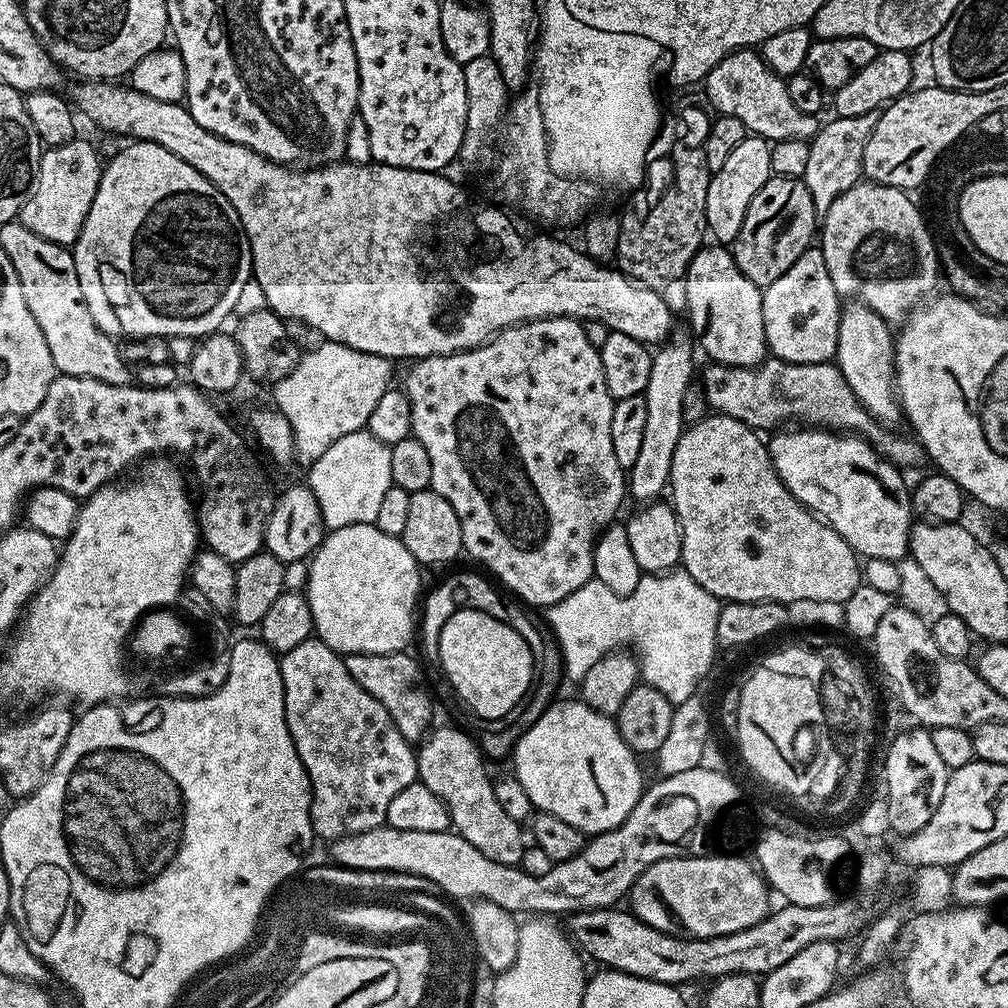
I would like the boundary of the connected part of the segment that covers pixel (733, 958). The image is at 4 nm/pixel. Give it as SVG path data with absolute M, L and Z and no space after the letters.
M841 898L822 906L796 906L785 903L781 907L777 912L775 909L762 922L758 922L746 930L714 938L689 938L683 934L670 936L662 930L654 930L654 926L646 926L646 922L633 916L631 911L624 909L623 912L623 907L620 906L573 912L567 917L566 931L581 953L588 958L593 956L600 963L597 965L617 968L620 972L654 982L684 986L687 980L700 980L703 976L719 978L735 972L744 972L748 976L759 977L761 974L778 970L778 966L790 962L790 958L794 958L794 954L798 954L798 950L806 950L806 946L812 945L813 942L822 942L823 940L844 942L851 932L859 933L865 929L870 920L870 916L867 916L864 911L856 909L854 901L841 900Z

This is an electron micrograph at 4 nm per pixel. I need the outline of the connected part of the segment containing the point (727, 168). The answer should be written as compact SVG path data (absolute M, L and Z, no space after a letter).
M751 134L745 135L742 142L738 142L738 147L730 153L730 158L726 158L726 163L722 165L722 170L712 173L712 181L710 186L706 190L706 222L708 223L708 232L710 233L711 239L712 236L717 245L728 246L731 245L733 240L738 238L738 230L742 230L742 218L746 218L746 210L750 206L750 202L754 198L754 194L758 194L758 190L762 190L762 186L768 179L774 175L772 171L772 144L769 141L762 139L760 136L754 136Z

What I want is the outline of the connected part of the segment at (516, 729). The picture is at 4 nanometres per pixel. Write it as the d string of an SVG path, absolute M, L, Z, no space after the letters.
M504 599L504 621L518 634L522 634L526 646L530 646L532 681L526 690L526 694L522 694L522 698L514 706L511 715L494 718L493 720L487 720L481 716L469 719L470 722L466 725L466 731L475 740L481 752L484 753L489 761L500 760L503 756L511 757L513 755L520 735L530 726L534 726L534 722L538 722L538 718L548 709L549 704L557 699L558 693L556 691L560 688L560 680L562 681L561 661L559 659L551 660L548 657L548 644L544 641L544 636L540 633L539 626L523 612L525 609L519 603L516 603L517 605L515 603L511 599Z

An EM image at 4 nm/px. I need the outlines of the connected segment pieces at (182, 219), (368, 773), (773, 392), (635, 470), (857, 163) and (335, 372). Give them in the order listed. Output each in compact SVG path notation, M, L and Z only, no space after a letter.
M138 140L128 142L124 149L113 158L112 161L103 165L98 190L94 194L94 202L86 214L86 222L82 226L80 236L74 245L74 255L76 258L76 273L78 282L82 282L82 298L84 305L90 310L94 322L104 333L113 338L137 338L147 336L190 336L193 338L203 338L210 333L217 331L220 324L229 315L236 311L238 297L242 294L242 286L246 286L248 280L253 279L252 255L248 245L248 235L244 233L242 222L226 202L226 198L210 183L190 162L182 162L178 154L170 154L162 146L158 146L149 140Z
M309 638L306 642L298 642L294 650L283 653L279 657L280 673L282 674L282 686L284 687L284 717L286 726L290 730L290 738L298 750L298 758L302 758L302 766L308 775L308 781L312 787L312 831L317 837L320 836L325 842L341 840L347 836L353 836L366 830L385 827L386 810L390 810L390 801L398 795L401 790L406 790L406 786L417 783L418 773L416 771L416 752L413 745L402 734L398 734L398 726L394 726L394 718L390 718L390 713L374 694L366 694L354 678L350 678L350 670L346 670L344 656L335 652L330 646L326 646L318 638Z
M765 358L761 364L755 364L752 368L735 368L734 366L726 366L715 362L709 363L707 366L709 368L705 370L704 377L699 377L698 383L703 388L706 394L706 402L713 413L738 418L738 422L757 430L765 430L764 428L776 430L781 426L788 426L795 422L797 425L810 428L857 434L867 440L880 456L886 457L889 462L901 470L919 467L925 459L926 454L918 440L910 436L904 438L892 433L895 431L878 423L865 410L862 402L858 402L854 390L850 390L850 382L846 382L842 370L836 367L835 363L795 364L785 360Z
M673 335L667 342L655 349L650 366L650 382L643 392L646 402L646 427L642 438L642 447L634 466L630 470L630 479L626 484L626 492L636 502L656 502L665 495L672 479L672 463L674 450L678 450L678 438L685 430L682 418L682 398L686 398L686 390L693 383L692 376L692 344L684 336Z
M874 112L854 118L836 116L832 125L821 123L818 134L812 137L808 146L810 154L806 161L806 174L802 179L806 190L810 190L810 198L814 198L817 213L823 214L830 210L830 206L834 206L834 198L846 194L846 190L861 183L866 142L874 130L876 117L877 113Z
M320 342L317 348L305 351L300 361L286 374L286 378L279 380L271 389L274 408L285 416L293 431L293 450L295 459L301 460L304 466L318 461L322 454L334 442L345 438L346 434L363 429L368 423L370 413L374 406L378 406L378 398L386 394L393 387L392 384L393 361L378 354L366 354L362 350L354 350L350 346L342 346L331 342Z

